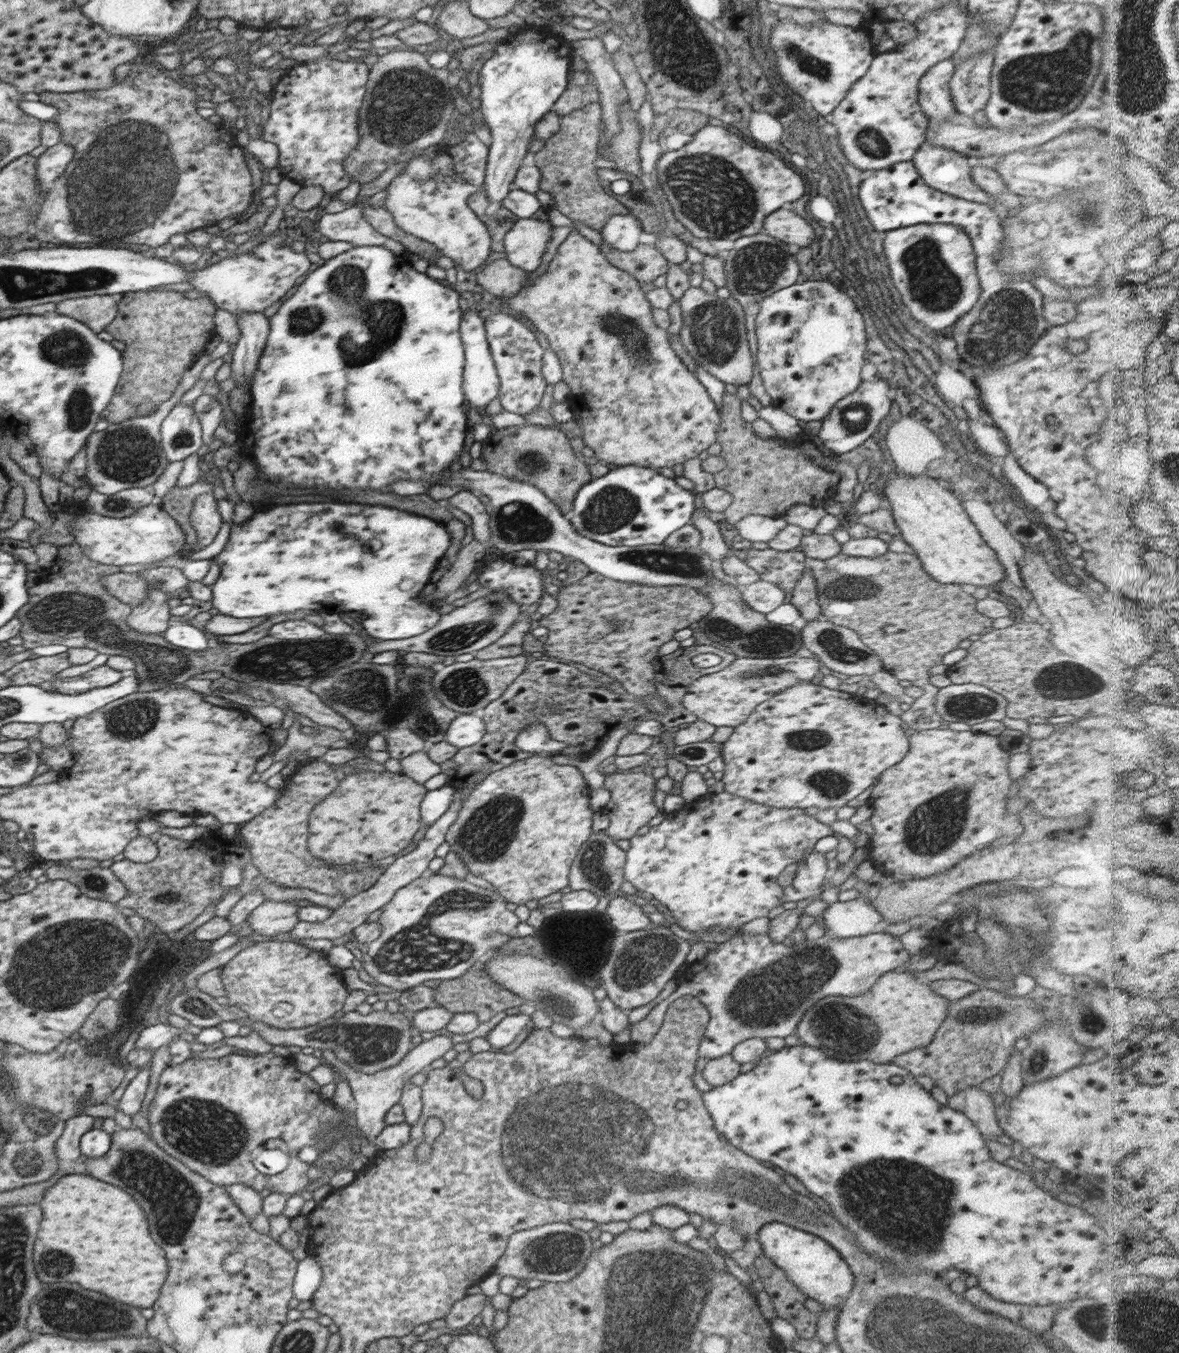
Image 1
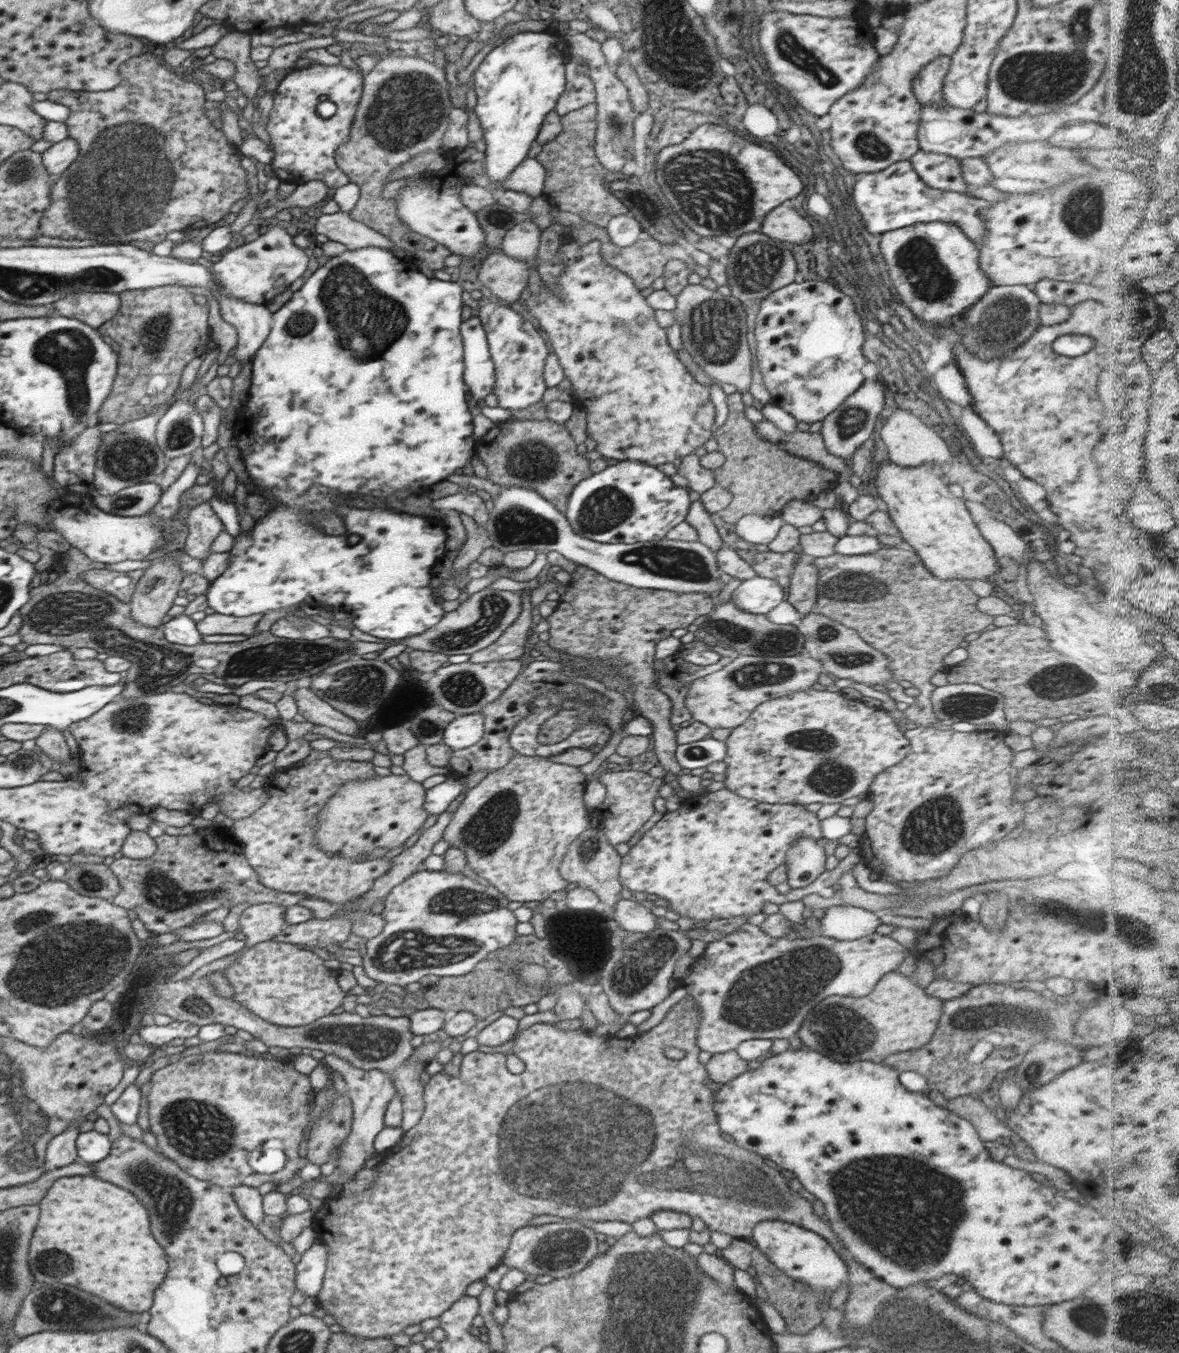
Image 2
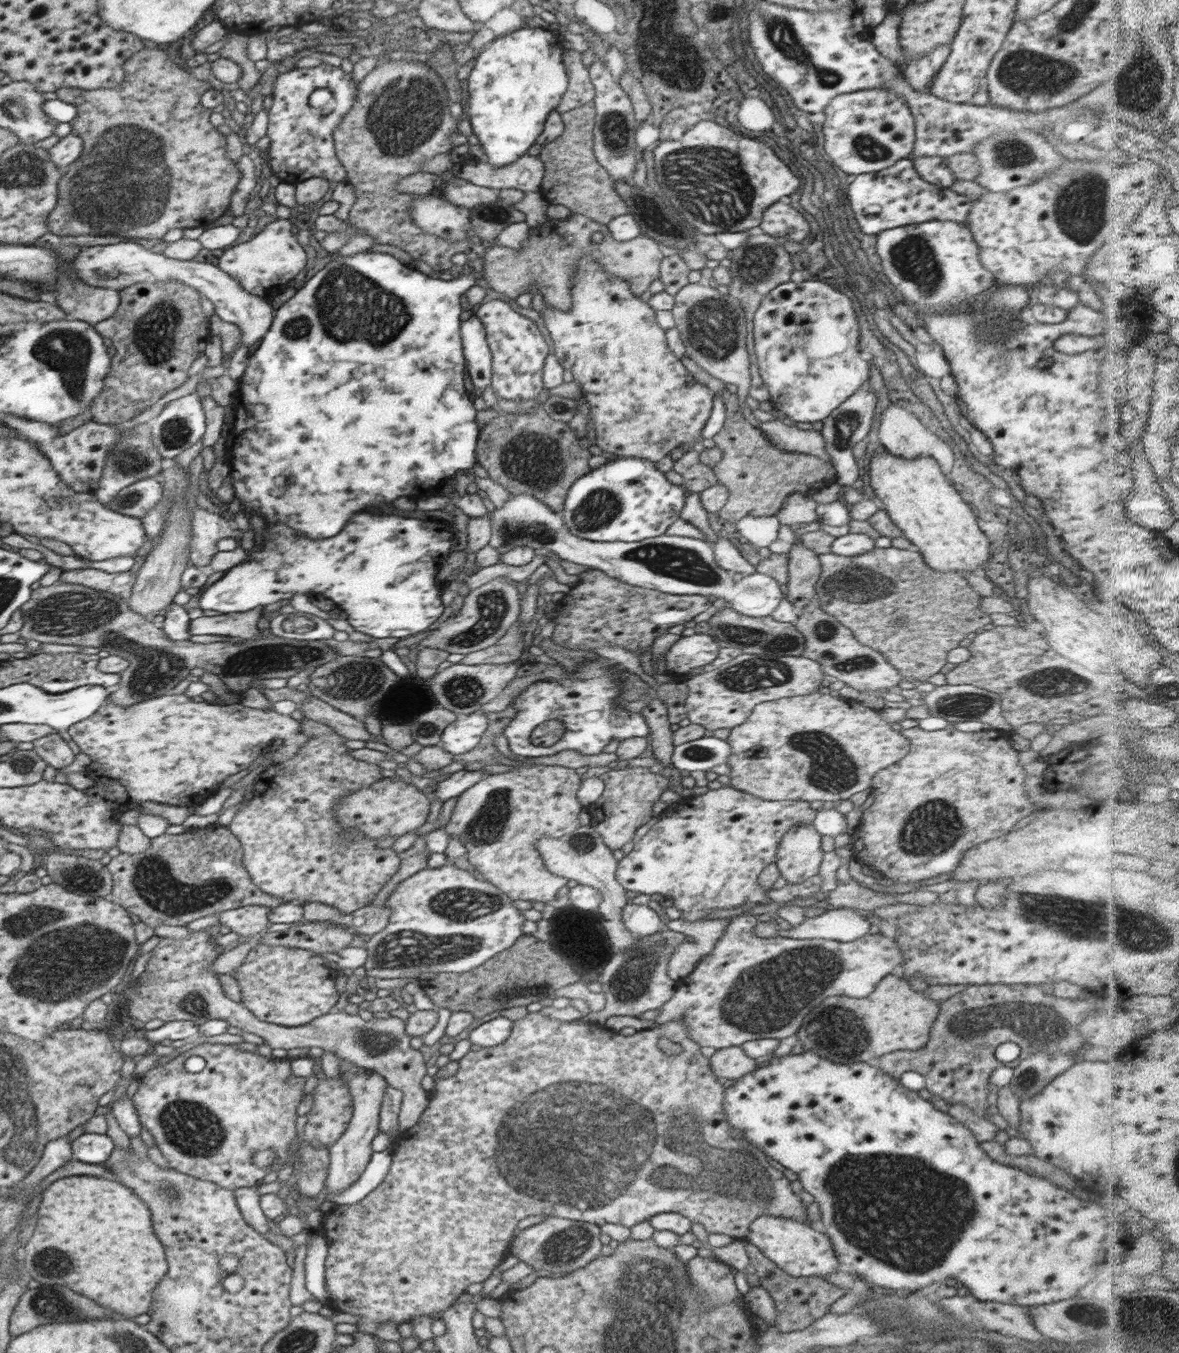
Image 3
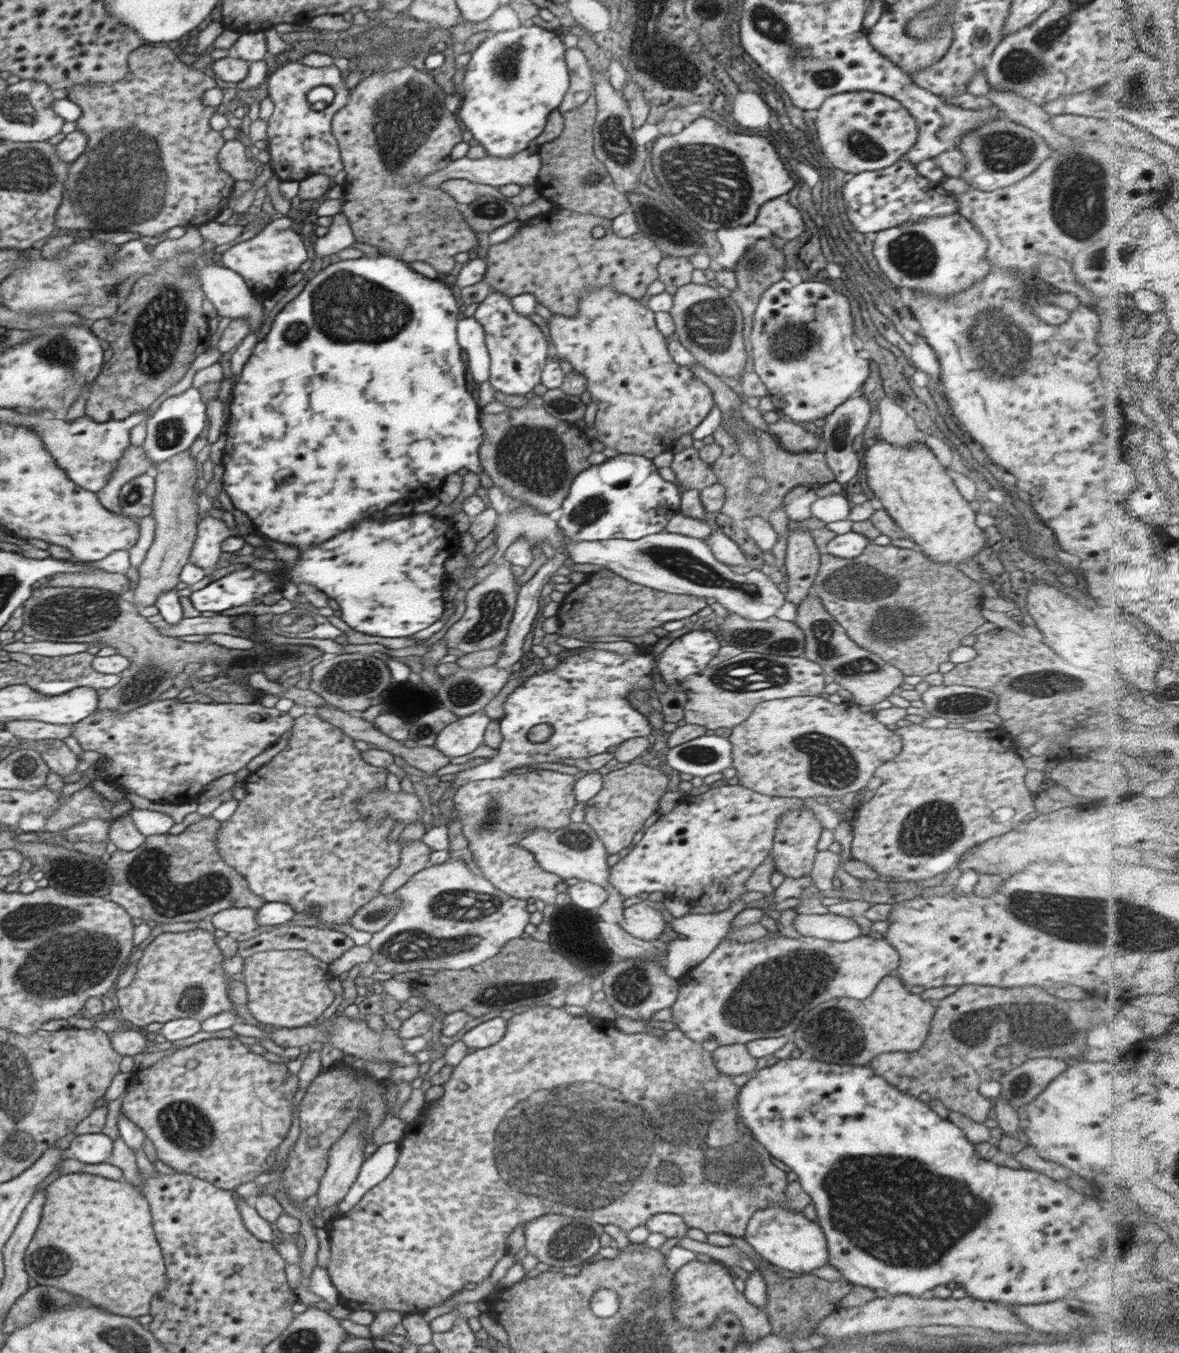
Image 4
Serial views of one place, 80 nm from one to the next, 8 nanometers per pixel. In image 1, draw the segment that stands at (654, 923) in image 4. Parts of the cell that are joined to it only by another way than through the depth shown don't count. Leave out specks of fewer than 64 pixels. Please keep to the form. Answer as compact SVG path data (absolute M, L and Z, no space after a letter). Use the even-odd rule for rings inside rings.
M618 896L610 900L604 913L609 917L609 922L616 934L628 934L652 924L640 907L634 903L631 897Z

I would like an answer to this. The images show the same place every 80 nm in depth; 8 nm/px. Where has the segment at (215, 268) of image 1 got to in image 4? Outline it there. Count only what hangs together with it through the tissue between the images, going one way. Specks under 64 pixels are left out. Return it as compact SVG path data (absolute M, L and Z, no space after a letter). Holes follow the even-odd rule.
M294 216L269 221L260 234L232 246L219 258L226 269L244 279L246 286L260 300L271 297L275 290L283 287L289 275L298 271L302 263L308 262L300 234L290 229L292 219Z

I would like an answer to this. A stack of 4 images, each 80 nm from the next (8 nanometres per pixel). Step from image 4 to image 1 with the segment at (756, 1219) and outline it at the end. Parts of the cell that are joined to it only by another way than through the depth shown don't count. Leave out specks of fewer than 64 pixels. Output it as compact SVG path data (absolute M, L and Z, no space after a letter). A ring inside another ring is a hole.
M778 1221L765 1224L757 1234L765 1256L770 1258L778 1268L782 1268L787 1278L805 1296L817 1300L825 1311L830 1310L833 1306L840 1306L840 1308L843 1306L851 1295L855 1278L847 1261L833 1246L819 1236Z

